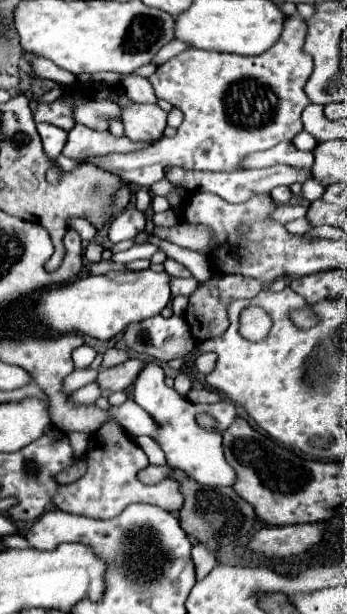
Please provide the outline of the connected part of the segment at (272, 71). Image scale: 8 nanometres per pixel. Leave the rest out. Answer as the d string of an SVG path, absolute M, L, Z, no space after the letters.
M288 17L284 25L284 33L280 41L262 55L256 57L240 57L218 51L202 51L188 49L174 57L172 61L158 65L158 69L148 77L158 99L166 100L176 109L184 113L184 123L178 127L176 137L162 137L158 143L152 143L144 149L132 153L110 153L102 157L86 157L82 163L92 163L106 173L114 173L130 185L150 187L160 181L160 171L164 167L174 165L182 169L198 169L198 171L236 171L246 155L254 151L270 149L282 141L292 141L302 131L302 111L310 103L304 85L312 73L312 57L302 51L306 37L306 23L298 17Z

